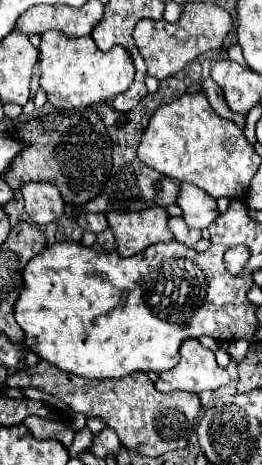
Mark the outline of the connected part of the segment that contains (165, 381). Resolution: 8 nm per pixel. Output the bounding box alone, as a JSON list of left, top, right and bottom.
[155,339,229,393]

